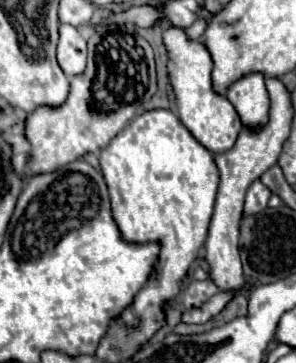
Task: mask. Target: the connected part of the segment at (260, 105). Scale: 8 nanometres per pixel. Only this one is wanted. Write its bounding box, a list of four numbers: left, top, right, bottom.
[226,74,270,132]

